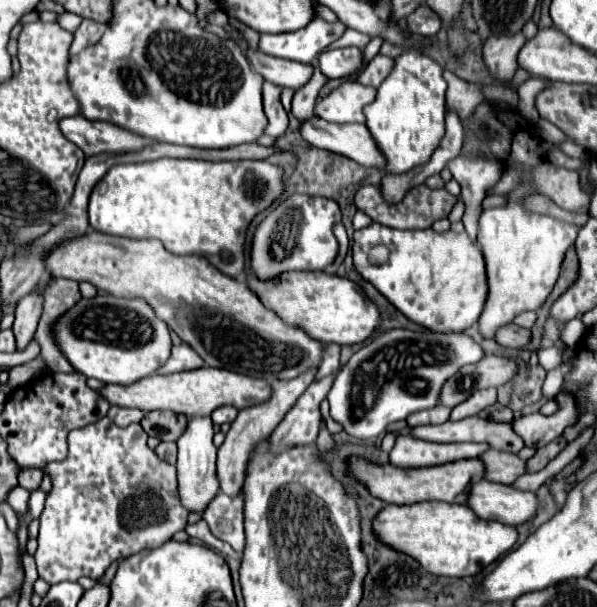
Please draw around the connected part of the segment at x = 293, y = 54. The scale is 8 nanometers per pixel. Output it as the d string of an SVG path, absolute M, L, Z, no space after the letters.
M313 20L309 26L297 30L297 32L283 32L283 34L261 34L259 50L285 58L285 60L297 60L297 62L315 62L321 50L325 50L329 44L339 40L345 32L345 26L341 22L329 24L325 20Z

